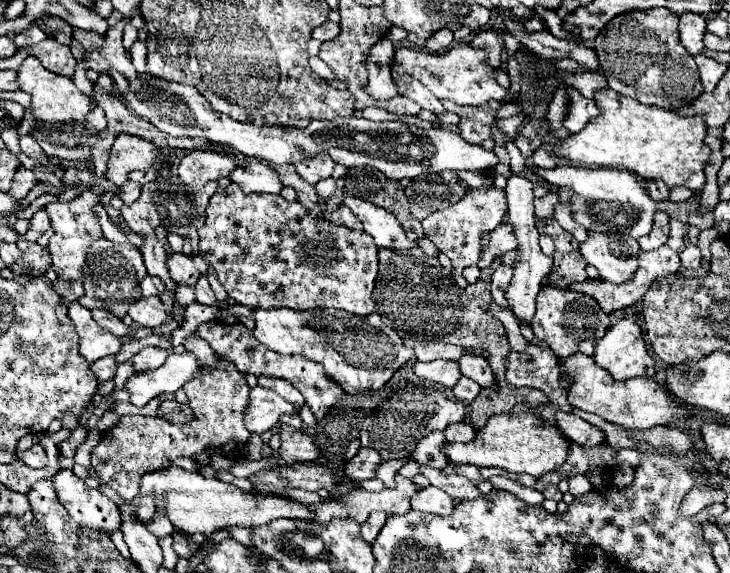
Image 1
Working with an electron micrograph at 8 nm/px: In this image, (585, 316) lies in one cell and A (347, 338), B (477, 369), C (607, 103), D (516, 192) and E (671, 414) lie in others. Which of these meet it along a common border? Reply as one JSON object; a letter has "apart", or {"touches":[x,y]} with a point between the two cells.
{"A":"apart","B":"apart","C":"apart","D":{"touches":[535,306]},"E":{"touches":[577,353]}}

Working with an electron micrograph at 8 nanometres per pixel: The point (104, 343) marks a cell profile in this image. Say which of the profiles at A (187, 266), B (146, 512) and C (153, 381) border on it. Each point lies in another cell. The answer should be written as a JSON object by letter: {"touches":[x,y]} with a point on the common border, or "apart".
{"A":"apart","B":"apart","C":"apart"}

